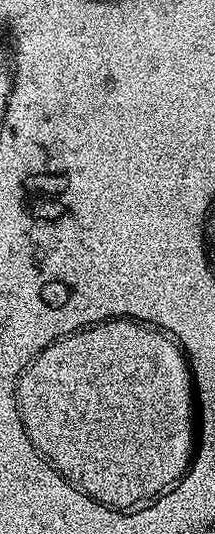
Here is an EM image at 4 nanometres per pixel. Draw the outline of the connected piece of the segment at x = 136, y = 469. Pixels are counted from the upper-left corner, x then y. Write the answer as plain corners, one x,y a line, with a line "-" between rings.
111,319
88,325
59,341
53,341
44,351
40,351
40,355
36,355
18,377
18,414
28,439
54,466
55,471
100,504
110,501
110,505
130,505
130,501
142,501
142,497
158,493
158,489
162,489
166,481
174,481
174,477
182,473
182,465
190,465
196,452
196,394
186,354
182,352
178,342
162,330
129,319

